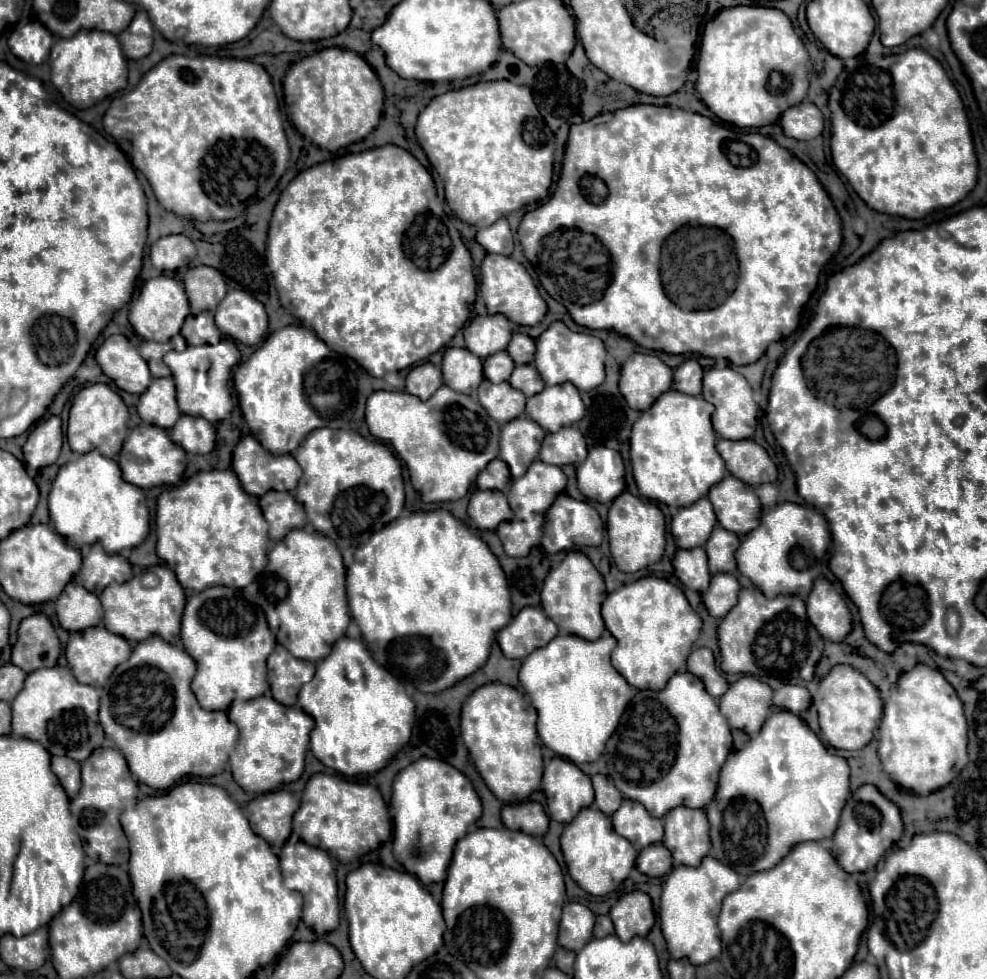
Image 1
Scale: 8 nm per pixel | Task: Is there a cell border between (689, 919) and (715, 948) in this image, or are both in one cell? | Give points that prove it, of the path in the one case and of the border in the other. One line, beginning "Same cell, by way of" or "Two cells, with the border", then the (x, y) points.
Same cell, by way of (706, 930)

